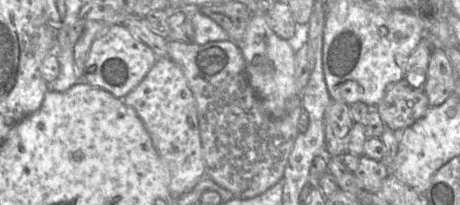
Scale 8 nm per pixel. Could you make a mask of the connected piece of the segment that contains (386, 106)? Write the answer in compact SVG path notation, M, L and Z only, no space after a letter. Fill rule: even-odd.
M401 79L400 81L395 82L392 85L389 85L389 87L386 89L383 99L379 102L379 104L376 107L370 107L370 108L377 109L386 129L391 129L395 131L395 130L404 130L405 128L411 126L427 112L429 107L430 105L428 97L425 94L424 90L418 90L412 88L406 83L404 79Z

